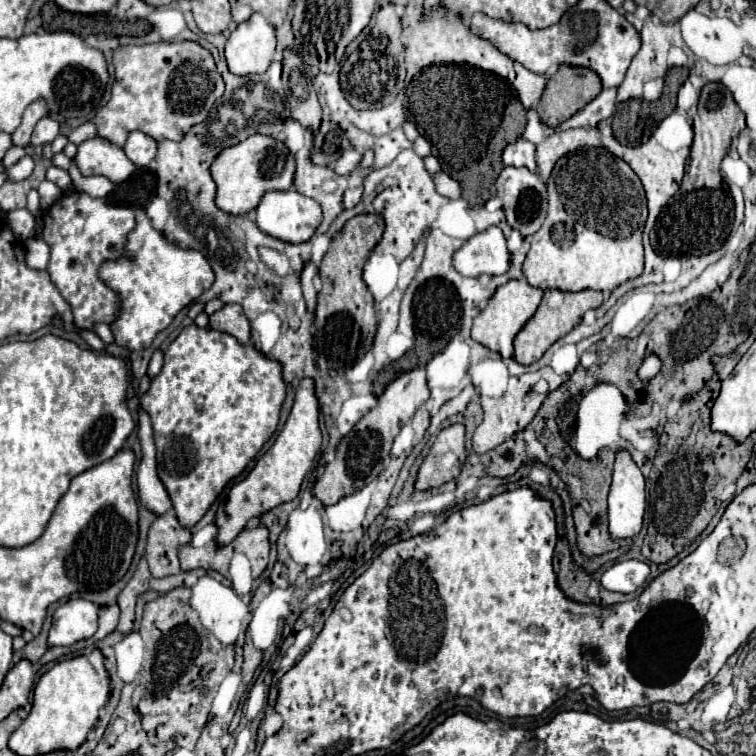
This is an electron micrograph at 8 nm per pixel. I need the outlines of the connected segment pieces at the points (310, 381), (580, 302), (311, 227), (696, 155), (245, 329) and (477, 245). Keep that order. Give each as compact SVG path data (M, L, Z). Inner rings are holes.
M302 378L296 388L296 400L292 406L292 412L270 446L270 450L256 462L252 472L234 484L228 492L228 498L224 504L220 504L216 514L216 526L218 526L218 544L226 546L230 544L248 524L250 518L262 516L264 512L272 510L274 506L294 500L300 492L302 480L308 474L308 470L314 464L314 458L322 446L322 432L318 422L318 400L314 392L314 378Z
M546 290L542 304L538 306L538 312L528 320L526 328L518 332L514 340L514 358L516 362L528 366L544 356L544 352L560 338L564 338L588 312L590 308L598 308L604 302L602 292L598 290L580 290L580 292L562 292L562 290Z
M286 190L286 192L266 192L260 206L256 208L256 224L262 232L290 242L290 244L300 244L306 242L314 236L318 224L322 222L322 208L318 202L312 198L296 192L296 190Z
M710 82L702 88L698 114L694 118L694 144L690 152L690 166L716 166L716 160L722 160L728 152L732 140L732 126L736 124L740 108L732 98L732 92L720 82Z
M224 304L222 310L218 310L210 316L210 326L214 330L232 334L240 344L246 344L250 340L250 322L242 314L240 304Z
M490 226L464 242L464 246L454 254L454 268L468 278L480 274L506 274L510 268L510 252L502 230Z

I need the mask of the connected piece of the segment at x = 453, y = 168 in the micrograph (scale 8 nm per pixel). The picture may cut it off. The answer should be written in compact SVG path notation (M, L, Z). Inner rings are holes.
M442 64L418 72L406 88L406 96L410 118L430 140L442 172L460 184L462 198L470 206L482 206L496 194L494 182L504 167L502 153L506 145L512 143L506 140L504 128L498 128L510 98L508 82L492 72L478 72L474 66L446 68L446 64Z

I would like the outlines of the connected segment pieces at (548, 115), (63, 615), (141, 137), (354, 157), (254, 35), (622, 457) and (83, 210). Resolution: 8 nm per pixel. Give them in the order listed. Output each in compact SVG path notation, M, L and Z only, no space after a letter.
M562 66L548 78L544 94L538 102L538 118L546 126L558 126L582 110L602 90L602 82L596 72L588 68Z
M74 598L56 608L52 616L48 644L72 646L78 640L94 636L96 628L98 628L98 606L84 598Z
M132 132L128 136L128 142L124 146L126 156L136 164L136 166L148 166L158 152L158 142L154 138L150 138L144 132Z
M346 150L346 152L338 158L334 170L336 170L338 174L350 174L354 168L358 168L360 160L362 160L362 154L360 154L358 150Z
M254 14L250 20L238 24L226 44L226 62L232 74L264 74L272 62L276 50L274 26L262 16Z
M620 450L616 454L616 464L614 464L614 476L612 476L612 486L608 492L608 534L612 540L622 540L622 538L634 538L640 528L642 528L642 516L646 508L646 482L640 472L640 468L634 464L630 454L626 450Z
M84 192L64 194L44 212L44 242L50 246L50 264L46 272L70 304L76 326L92 330L92 324L114 320L114 292L98 280L98 264L122 252L126 232L134 228L134 212L130 208L112 205L102 198L92 198Z

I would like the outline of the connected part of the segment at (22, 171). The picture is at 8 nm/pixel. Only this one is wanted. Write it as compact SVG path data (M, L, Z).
M24 156L16 164L12 164L10 168L6 168L6 174L8 174L10 182L20 182L20 180L28 178L32 170L34 170L34 160L30 156Z

